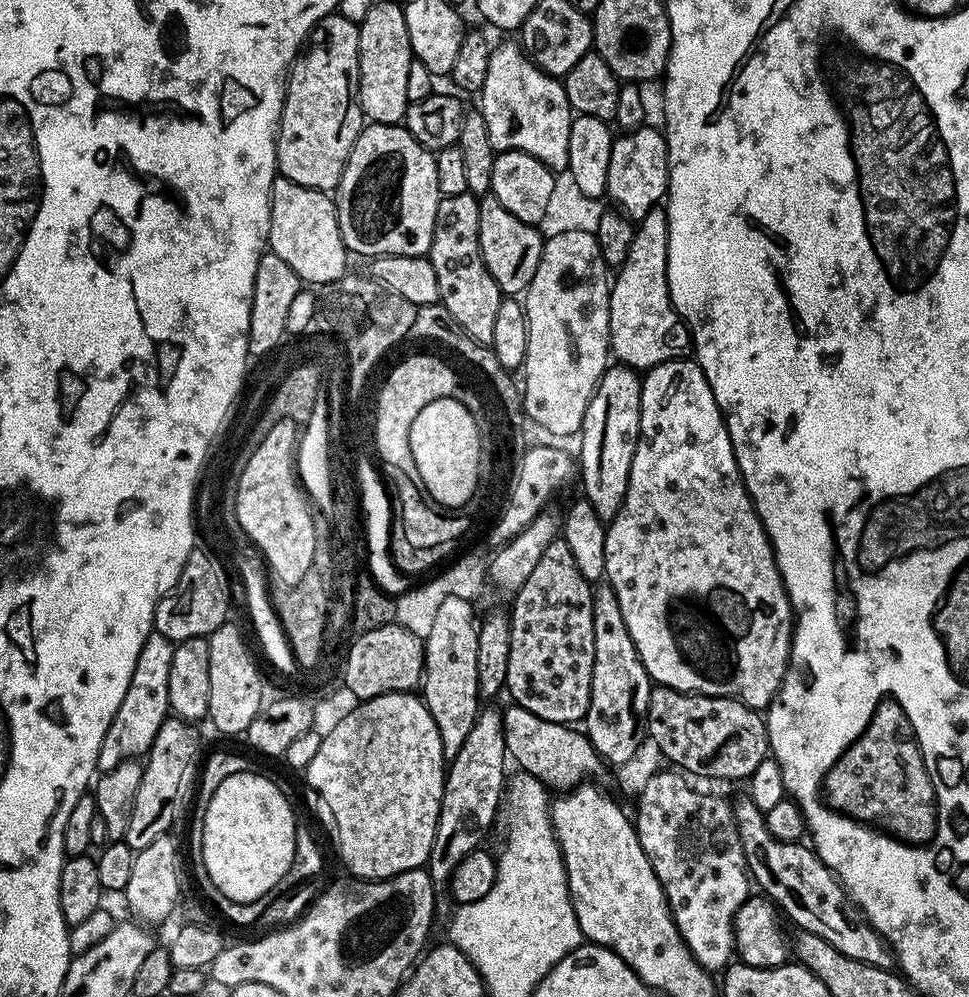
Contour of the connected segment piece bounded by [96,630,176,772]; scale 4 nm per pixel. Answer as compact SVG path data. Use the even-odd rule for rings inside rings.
M153 630L142 646L142 654L138 654L138 662L134 662L134 674L130 678L130 686L126 690L126 698L122 698L122 706L118 706L118 714L114 714L114 722L110 722L110 730L106 730L106 738L102 738L102 750L98 750L97 769L109 772L121 767L125 762L132 762L135 756L143 757L154 742L154 734L158 734L158 726L168 719L170 709L169 679L170 666L174 659L176 644L168 640L161 632Z

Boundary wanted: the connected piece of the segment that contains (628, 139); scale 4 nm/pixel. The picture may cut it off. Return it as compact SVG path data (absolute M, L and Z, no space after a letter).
M648 127L617 135L610 150L607 199L612 199L619 211L636 222L645 219L651 213L648 211L668 194L668 142L659 127Z

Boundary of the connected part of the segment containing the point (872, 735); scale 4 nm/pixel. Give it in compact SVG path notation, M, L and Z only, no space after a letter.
M896 692L876 696L864 728L820 772L816 800L832 816L840 816L840 820L848 820L848 824L856 824L856 828L864 828L880 840L892 840L908 852L936 852L936 840L940 840L940 788L936 788L936 776L928 768L928 752L924 752L924 740L916 732L916 720L908 716L908 708Z

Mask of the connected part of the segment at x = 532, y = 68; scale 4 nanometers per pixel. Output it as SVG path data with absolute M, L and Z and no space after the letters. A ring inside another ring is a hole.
M519 43L500 44L491 49L485 84L478 91L478 111L486 118L486 130L490 130L490 142L497 152L525 152L538 158L553 173L567 169L570 158L570 126L574 113L566 98L563 83L557 77L543 72L525 53Z

